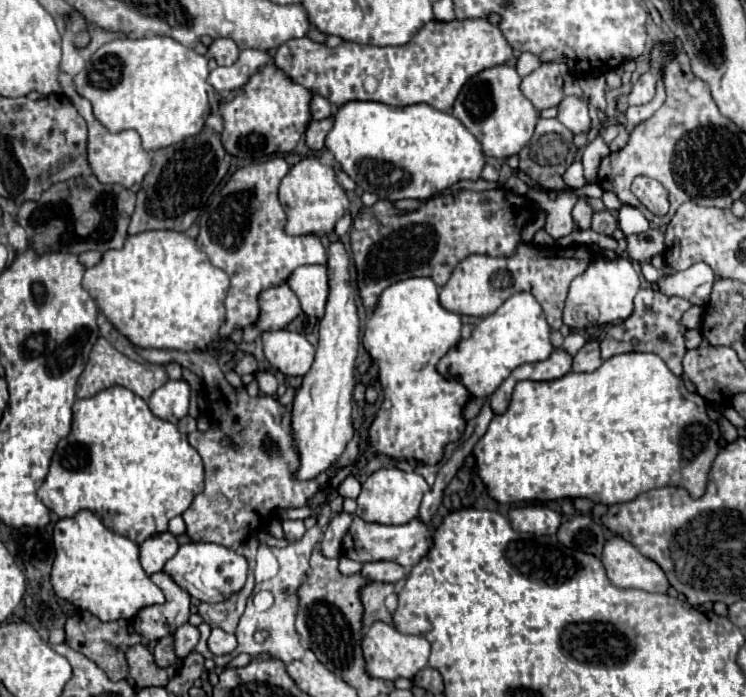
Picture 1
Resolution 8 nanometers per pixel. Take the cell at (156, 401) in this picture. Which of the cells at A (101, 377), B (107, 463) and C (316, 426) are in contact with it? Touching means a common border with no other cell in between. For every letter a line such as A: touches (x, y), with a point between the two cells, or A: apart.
A: touches (157, 388)
B: touches (158, 416)
C: apart

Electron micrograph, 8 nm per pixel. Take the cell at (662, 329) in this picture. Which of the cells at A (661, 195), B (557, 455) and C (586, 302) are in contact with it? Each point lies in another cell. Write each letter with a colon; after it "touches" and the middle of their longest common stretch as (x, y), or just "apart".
A: apart
B: touches (647, 352)
C: touches (633, 302)

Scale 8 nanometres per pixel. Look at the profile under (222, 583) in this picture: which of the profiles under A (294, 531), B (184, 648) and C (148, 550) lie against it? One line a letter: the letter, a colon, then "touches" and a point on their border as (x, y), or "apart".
A: apart
B: apart
C: touches (171, 557)

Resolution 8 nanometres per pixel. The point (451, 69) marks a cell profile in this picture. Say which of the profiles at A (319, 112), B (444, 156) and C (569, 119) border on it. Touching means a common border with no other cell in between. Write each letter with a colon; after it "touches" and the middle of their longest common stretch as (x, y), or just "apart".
A: touches (325, 98)
B: touches (394, 105)
C: apart

